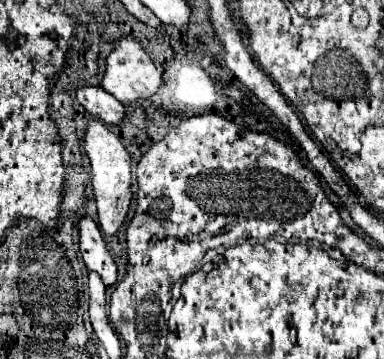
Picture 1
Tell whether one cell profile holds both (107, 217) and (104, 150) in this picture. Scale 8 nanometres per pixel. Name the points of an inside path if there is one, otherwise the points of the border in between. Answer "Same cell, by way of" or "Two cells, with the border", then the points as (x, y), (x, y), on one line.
Same cell, by way of (111, 183)

